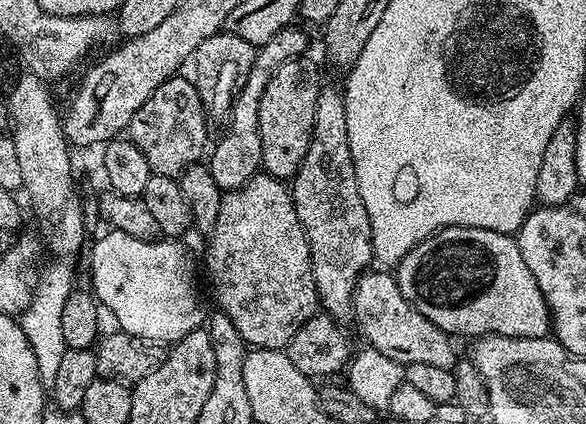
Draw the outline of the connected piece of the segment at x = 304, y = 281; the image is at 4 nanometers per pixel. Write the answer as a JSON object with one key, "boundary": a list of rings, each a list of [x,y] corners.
{"boundary":[[[261,171],[256,176],[250,178],[241,189],[233,189],[225,192],[220,199],[218,207],[218,219],[214,223],[214,227],[207,234],[208,237],[208,254],[204,257],[204,265],[202,261],[202,269],[208,272],[208,277],[212,280],[212,293],[216,296],[218,304],[224,308],[223,316],[234,323],[234,327],[238,327],[240,338],[249,346],[258,349],[279,349],[283,350],[287,346],[288,340],[299,331],[302,323],[306,323],[311,317],[316,316],[318,312],[318,294],[316,292],[316,280],[312,274],[312,256],[310,255],[310,247],[308,240],[304,234],[302,223],[296,214],[296,208],[292,202],[292,194],[289,186],[285,184],[279,177],[270,177],[267,173]]]}

